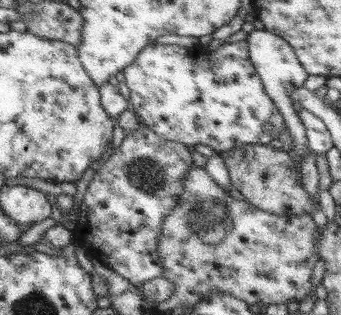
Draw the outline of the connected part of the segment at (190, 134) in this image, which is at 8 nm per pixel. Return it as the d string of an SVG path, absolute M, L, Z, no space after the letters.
M245 39L223 43L212 51L202 50L200 45L185 47L151 43L123 73L126 86L130 89L131 109L144 125L164 140L176 141L189 148L203 144L219 154L243 144L268 145L278 138L284 127L281 113L265 94L263 83L248 59Z

